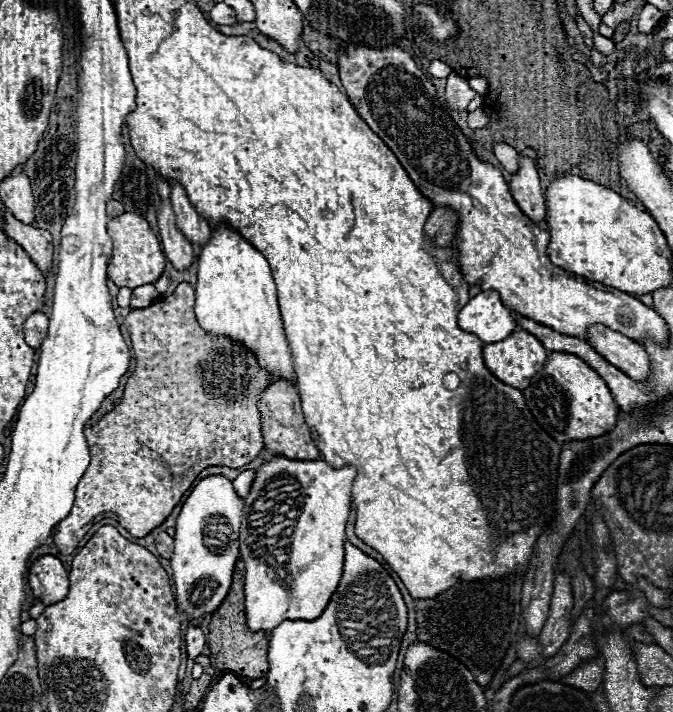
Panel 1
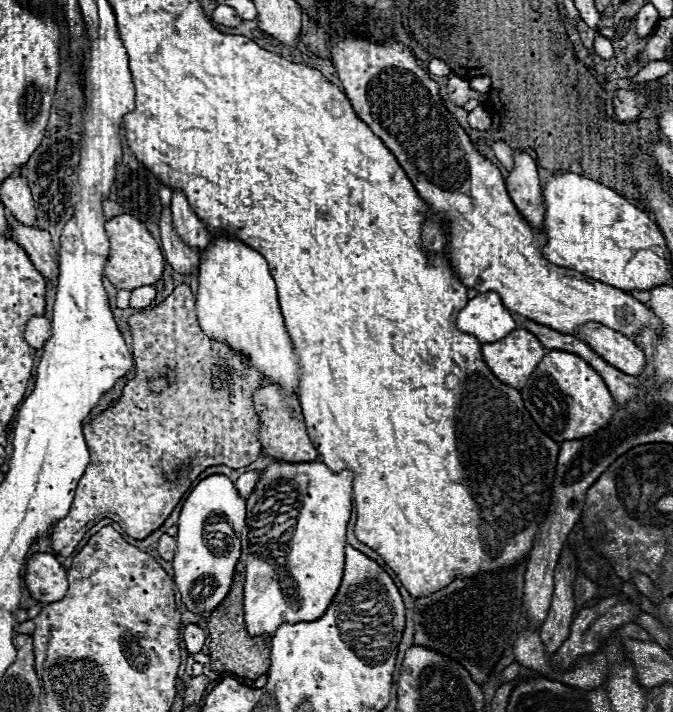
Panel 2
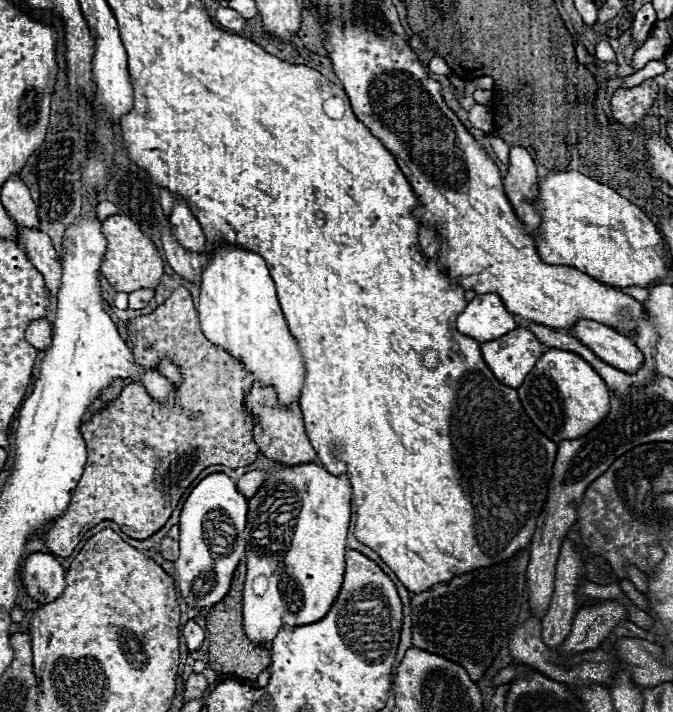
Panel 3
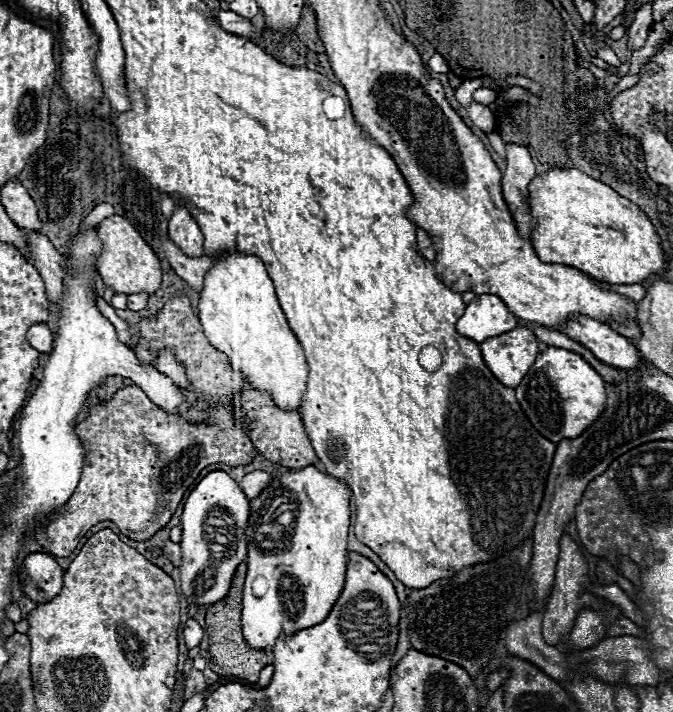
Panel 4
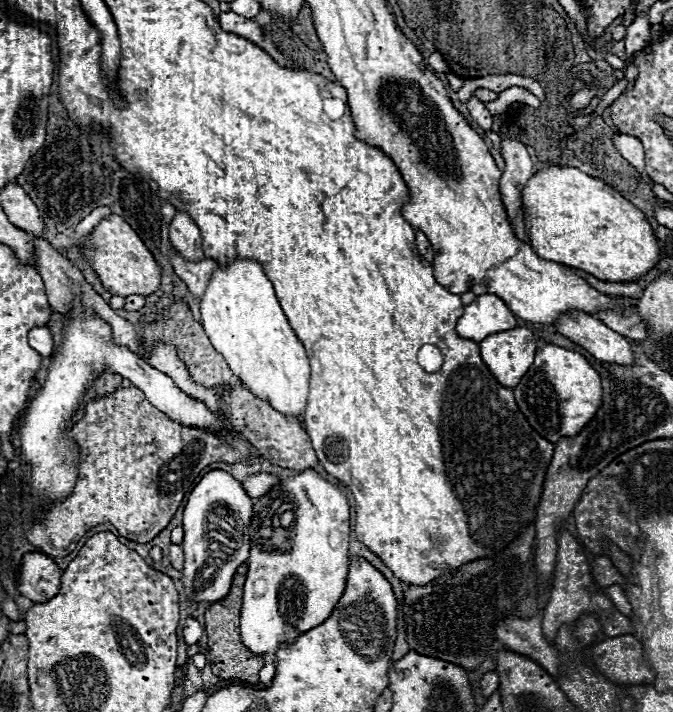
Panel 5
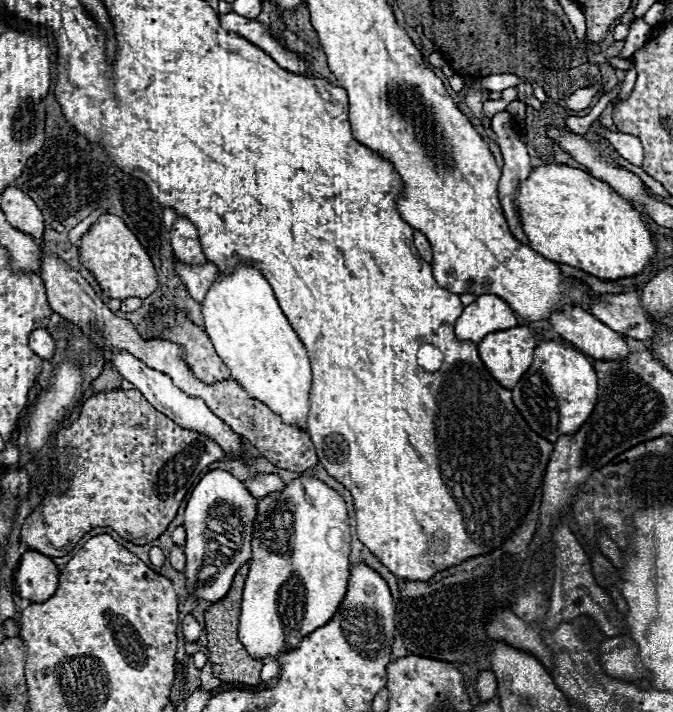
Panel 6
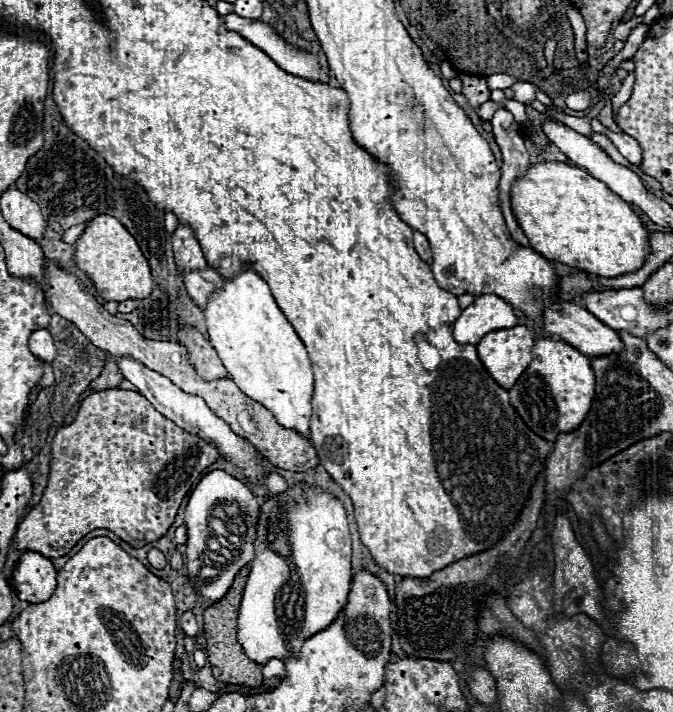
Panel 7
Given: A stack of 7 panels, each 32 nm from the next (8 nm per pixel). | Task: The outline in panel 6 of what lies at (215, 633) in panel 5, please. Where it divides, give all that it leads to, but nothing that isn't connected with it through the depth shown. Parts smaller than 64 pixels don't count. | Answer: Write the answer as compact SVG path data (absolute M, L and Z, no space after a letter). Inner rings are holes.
M244 564L238 574L234 576L234 584L230 588L230 592L214 602L206 614L204 614L204 622L206 622L206 638L208 638L208 660L212 662L212 672L218 680L222 682L234 682L234 684L250 684L250 686L258 686L260 680L260 668L264 662L254 660L248 656L248 652L244 650L244 646L238 642L238 616L240 616L240 602L242 602L242 590L244 590L244 582L248 576L248 564Z

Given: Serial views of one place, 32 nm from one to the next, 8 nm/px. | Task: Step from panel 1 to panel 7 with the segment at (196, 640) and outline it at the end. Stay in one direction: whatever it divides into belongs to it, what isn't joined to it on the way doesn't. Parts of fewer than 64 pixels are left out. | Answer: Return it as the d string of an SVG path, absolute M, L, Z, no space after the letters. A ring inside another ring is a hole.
M186 610L186 612L180 616L180 626L182 626L182 630L184 630L188 636L196 636L196 632L198 632L196 618L194 618L194 614L192 614L190 610Z

